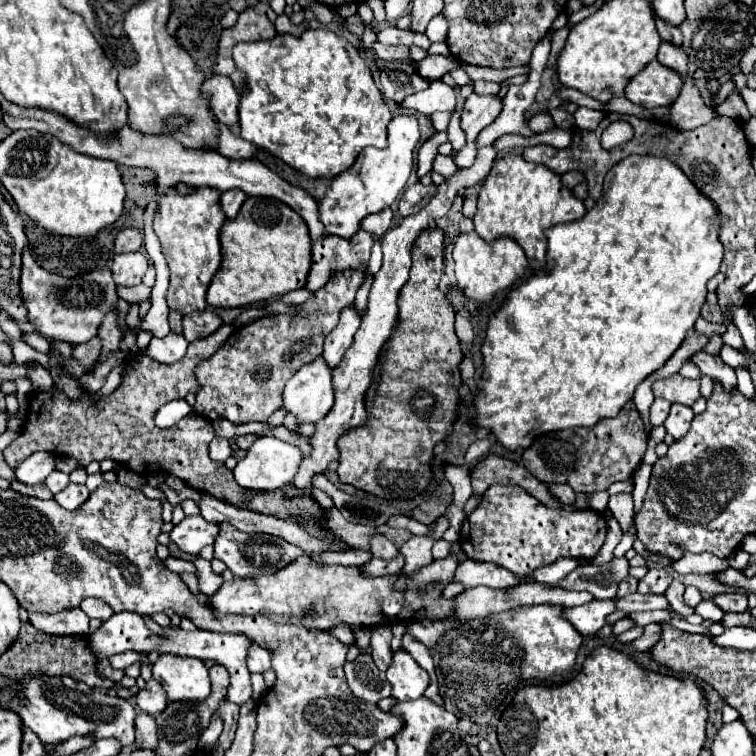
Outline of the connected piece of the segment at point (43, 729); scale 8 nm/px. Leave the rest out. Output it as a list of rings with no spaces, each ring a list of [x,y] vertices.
[[[58,675],[46,677],[46,681],[30,679],[28,683],[10,685],[8,693],[12,695],[12,699],[4,703],[4,707],[16,711],[22,719],[22,725],[32,729],[46,745],[58,745],[74,735],[94,735],[96,739],[114,737],[122,745],[134,743],[134,705],[116,695],[110,697],[100,689],[92,689],[72,677]]]

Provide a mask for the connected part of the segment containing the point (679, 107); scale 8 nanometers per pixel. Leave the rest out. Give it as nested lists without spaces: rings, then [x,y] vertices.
[[[686,75],[684,77],[684,87],[682,87],[682,93],[680,97],[674,101],[674,105],[670,107],[670,117],[672,117],[672,125],[676,129],[682,129],[682,131],[690,131],[690,129],[696,129],[708,121],[712,121],[716,115],[714,115],[714,109],[706,107],[698,89],[692,85],[692,75]]]

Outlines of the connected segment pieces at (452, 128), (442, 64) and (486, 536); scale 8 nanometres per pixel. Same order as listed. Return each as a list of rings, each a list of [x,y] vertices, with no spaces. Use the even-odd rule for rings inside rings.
[[[453,113],[448,129],[448,140],[455,151],[458,151],[466,144],[466,135],[460,127],[460,115]]]
[[[428,55],[426,59],[422,59],[418,63],[418,73],[428,81],[436,81],[436,79],[442,79],[446,73],[450,73],[458,67],[460,67],[460,61],[456,61],[454,57]]]
[[[492,485],[480,505],[470,513],[462,525],[460,531],[462,539],[462,551],[474,559],[474,561],[490,561],[496,565],[506,567],[508,571],[516,575],[528,575],[534,569],[542,565],[550,565],[560,557],[572,557],[572,559],[592,559],[600,551],[604,539],[606,539],[606,519],[592,509],[578,509],[578,511],[558,511],[548,509],[546,505],[540,505],[532,495],[528,495],[524,489],[516,485]]]

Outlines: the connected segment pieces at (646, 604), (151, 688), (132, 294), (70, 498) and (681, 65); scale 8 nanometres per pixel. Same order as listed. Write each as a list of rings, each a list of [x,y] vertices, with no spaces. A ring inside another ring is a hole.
[[[628,595],[626,599],[618,601],[618,611],[650,611],[650,609],[668,609],[668,601],[664,595]]]
[[[150,677],[146,681],[146,687],[136,695],[136,707],[140,711],[150,713],[150,715],[156,717],[158,713],[164,711],[166,705],[168,705],[168,697],[166,697],[162,685],[154,677]]]
[[[118,285],[118,295],[130,303],[140,303],[150,297],[150,287],[146,285],[136,285],[136,287],[120,287]]]
[[[70,483],[64,491],[60,491],[54,499],[58,501],[58,505],[60,507],[64,507],[64,509],[68,509],[68,511],[74,511],[74,509],[78,509],[86,499],[88,499],[88,489],[86,489],[86,485],[76,485],[76,483]]]
[[[662,41],[658,51],[658,61],[682,77],[688,73],[688,57],[682,47],[672,47],[672,43]]]

